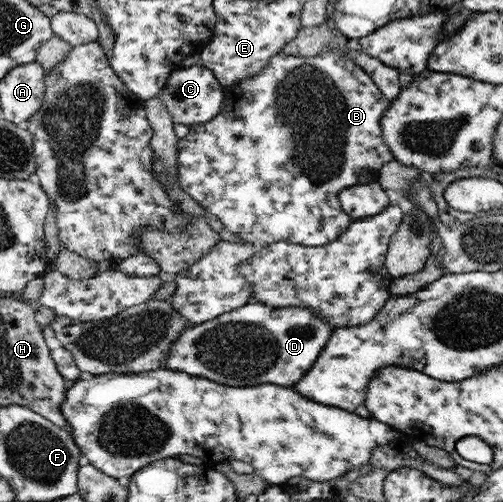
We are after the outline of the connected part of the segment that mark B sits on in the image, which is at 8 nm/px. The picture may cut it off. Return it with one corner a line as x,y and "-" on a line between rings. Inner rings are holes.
324,49
312,57
296,57
280,53
272,57
267,67
259,75
247,77
234,86
229,85
225,90
226,100
219,115
208,123
189,126
188,135
179,141
178,180
180,180
180,188
211,215
217,217
226,231
235,233
238,238
242,238
257,248
263,248
278,241
287,241
296,245
323,246
346,232
354,223
354,219
343,210
342,203
337,196
338,192
350,189
354,185
368,185
368,183
376,182
380,175
380,169
386,163
395,160
391,149
383,140
382,128
382,119
387,109
391,107
391,101
375,84
371,74
363,66
358,65
356,61
338,50

